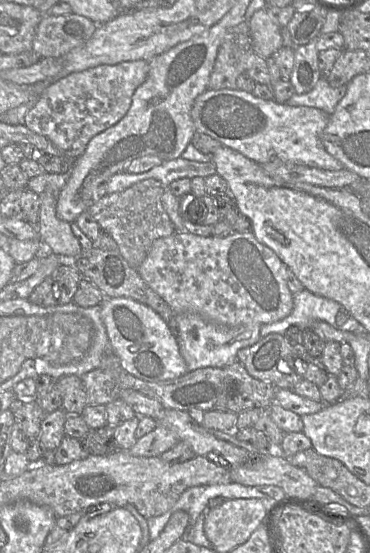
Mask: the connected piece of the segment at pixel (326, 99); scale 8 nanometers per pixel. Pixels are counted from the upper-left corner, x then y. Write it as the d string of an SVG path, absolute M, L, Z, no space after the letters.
M320 78L314 89L305 94L294 94L286 104L320 109L331 115L347 91L347 85L333 88L325 78Z

